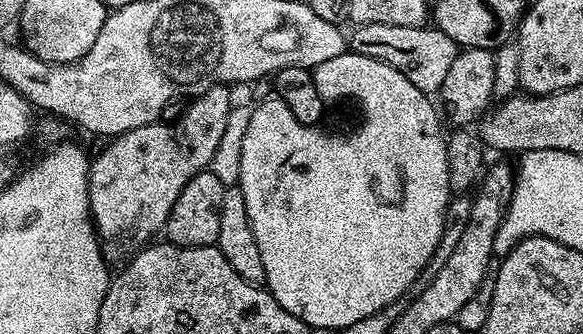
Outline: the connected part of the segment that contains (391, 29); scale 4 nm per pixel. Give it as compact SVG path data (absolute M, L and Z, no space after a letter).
M361 23L354 30L355 32L350 32L349 35L349 47L354 54L368 55L385 65L389 65L393 69L397 69L397 73L409 77L409 81L413 81L413 85L417 85L417 89L421 89L425 94L430 96L434 96L439 92L441 85L445 81L445 73L449 73L453 61L457 61L461 50L459 44L453 41L453 37L445 37L445 33L441 33L438 27L434 25L414 27L413 25Z

